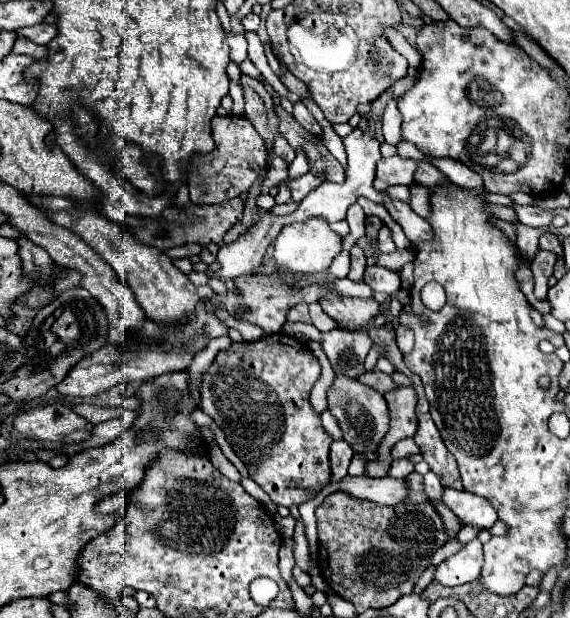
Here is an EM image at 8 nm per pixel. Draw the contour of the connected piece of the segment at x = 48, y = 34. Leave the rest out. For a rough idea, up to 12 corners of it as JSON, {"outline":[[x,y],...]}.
{"outline":[[56,25],[24,27],[16,37],[36,45],[48,45],[58,33]]}

